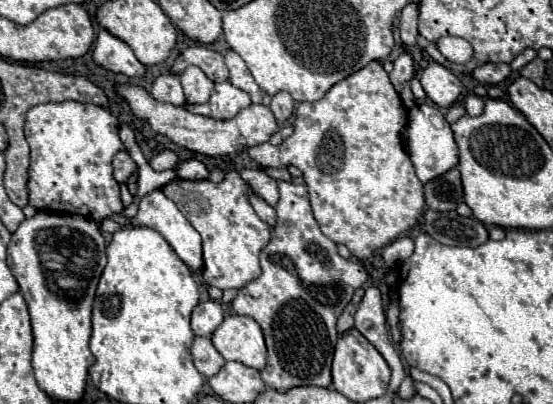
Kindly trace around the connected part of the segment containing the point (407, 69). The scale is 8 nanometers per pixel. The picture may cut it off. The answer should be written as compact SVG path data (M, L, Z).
M402 52L396 60L394 60L394 70L390 72L390 80L396 88L396 92L402 90L402 84L414 78L414 66L412 66L412 56L408 52Z

